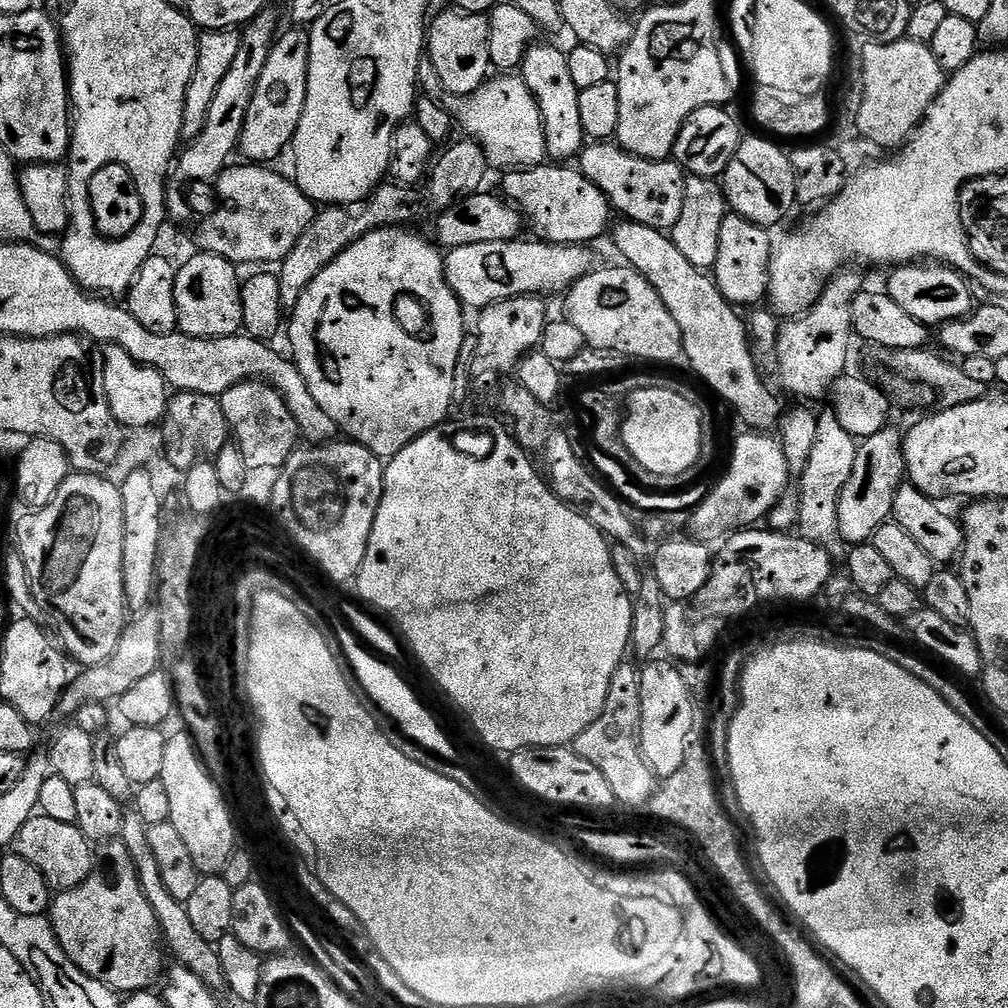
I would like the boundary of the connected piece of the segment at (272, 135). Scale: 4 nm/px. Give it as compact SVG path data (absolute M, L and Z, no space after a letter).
M289 27L277 35L270 58L266 58L266 70L262 70L262 78L258 78L258 86L255 87L240 135L240 154L254 164L272 162L268 160L274 159L283 148L285 151L291 145L302 118L308 85L310 42L308 32L303 27Z

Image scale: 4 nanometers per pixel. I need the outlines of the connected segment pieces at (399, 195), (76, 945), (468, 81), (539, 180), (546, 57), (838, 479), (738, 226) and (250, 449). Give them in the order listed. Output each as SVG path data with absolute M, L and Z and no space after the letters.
M382 182L373 190L372 195L363 201L360 213L355 216L353 209L348 206L324 206L317 211L312 224L304 231L302 238L298 238L298 242L294 246L294 250L290 250L288 257L279 265L278 275L280 278L280 293L282 294L282 302L285 309L291 310L296 307L298 298L302 298L302 294L306 290L308 283L313 280L319 272L326 267L334 258L338 258L338 254L342 254L351 244L360 236L366 235L374 228L383 228L385 226L400 226L404 220L412 220L420 212L420 196L422 200L422 192L419 187L411 184L398 184L395 182Z
M119 838L95 845L91 874L78 886L53 895L50 919L70 962L117 994L151 989L165 971L160 923L142 890L130 850Z
M447 10L436 21L431 21L426 32L426 56L431 60L434 70L438 70L443 91L453 92L456 98L471 96L473 92L480 89L490 76L490 61L488 59L488 16L484 14L473 14L459 10Z
M545 162L513 171L511 176L511 203L520 209L525 221L537 232L535 235L541 241L588 246L593 243L591 240L609 231L614 217L612 203L606 194L602 194L602 190L598 190L598 186L594 186L594 182L580 173L579 167Z
M537 42L528 49L524 63L518 69L523 76L530 94L538 102L538 110L544 119L544 133L548 156L556 162L568 162L571 158L579 157L586 144L582 130L582 117L578 114L578 94L580 88L574 86L574 77L570 75L570 62L565 49L555 48L552 44Z
M821 411L819 417L818 436L814 438L814 446L810 449L810 458L798 476L800 480L798 532L810 542L833 546L832 544L841 543L838 530L838 498L842 494L842 486L846 486L846 478L850 478L854 470L858 440L847 432L842 422L838 422L835 412Z
M735 214L725 216L722 230L718 234L718 258L714 269L714 279L718 290L728 303L733 306L740 304L756 304L768 296L768 267L774 247L773 237L769 229L758 226L746 218Z
M243 380L219 397L225 420L235 443L239 444L250 470L272 468L279 470L298 447L298 429L294 414L276 389L263 380Z

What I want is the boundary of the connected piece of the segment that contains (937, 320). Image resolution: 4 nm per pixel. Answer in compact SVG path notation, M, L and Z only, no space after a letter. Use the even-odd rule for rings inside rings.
M909 262L893 267L889 272L892 273L889 274L886 285L888 296L894 298L894 302L898 302L902 310L906 310L906 314L918 318L918 322L929 326L943 326L949 320L963 318L973 311L973 289L969 281L946 264Z

